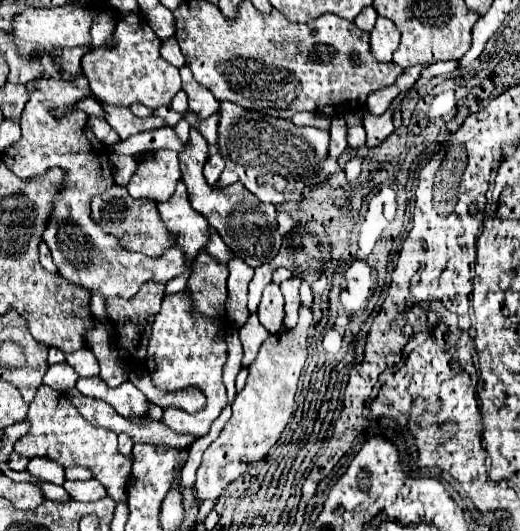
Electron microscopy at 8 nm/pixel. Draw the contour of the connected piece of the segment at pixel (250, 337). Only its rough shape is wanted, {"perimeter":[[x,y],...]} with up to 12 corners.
{"perimeter":[[251,314],[239,328],[243,366],[255,360],[269,330]]}

